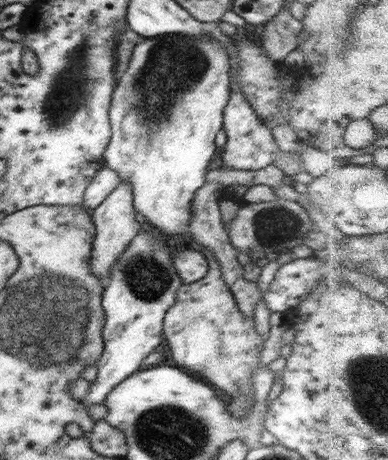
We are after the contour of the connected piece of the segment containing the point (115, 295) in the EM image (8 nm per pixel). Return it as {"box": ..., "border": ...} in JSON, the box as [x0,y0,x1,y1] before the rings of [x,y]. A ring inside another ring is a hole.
{"box":[81,228,183,410],"border":[[[141,228],[130,242],[131,245],[110,269],[110,279],[103,291],[104,349],[96,363],[97,376],[81,401],[86,410],[92,405],[102,404],[114,386],[140,370],[142,361],[161,348],[163,319],[170,306],[174,305],[178,288],[183,284],[170,257],[173,249],[165,243],[166,239]]]}

